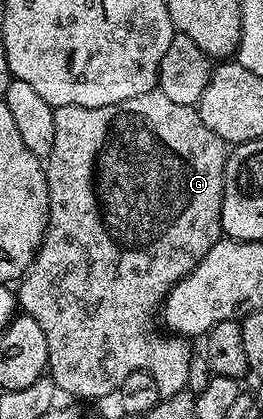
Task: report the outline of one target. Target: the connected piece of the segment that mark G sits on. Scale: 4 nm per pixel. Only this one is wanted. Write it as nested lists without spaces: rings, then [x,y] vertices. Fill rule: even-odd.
[[[158,88],[145,92],[141,96],[133,96],[133,100],[121,100],[121,104],[113,104],[105,108],[81,108],[80,106],[57,106],[54,107],[55,115],[53,116],[53,152],[45,160],[45,169],[47,171],[47,187],[49,188],[49,216],[47,217],[47,231],[43,237],[43,242],[39,245],[39,250],[35,253],[35,260],[31,267],[27,269],[26,274],[17,282],[17,306],[22,313],[33,316],[33,320],[37,320],[37,324],[41,324],[41,332],[45,332],[45,344],[49,344],[49,356],[47,357],[47,369],[49,377],[55,382],[56,391],[72,394],[75,398],[103,398],[106,394],[114,395],[118,391],[121,380],[125,380],[125,376],[129,376],[133,372],[149,372],[149,376],[153,376],[153,380],[157,380],[157,392],[160,399],[172,398],[177,396],[177,392],[187,389],[187,381],[189,380],[189,364],[193,357],[193,351],[190,350],[188,343],[179,336],[168,336],[166,333],[154,334],[151,331],[151,313],[158,311],[163,305],[163,301],[167,299],[167,294],[176,284],[187,274],[193,272],[197,264],[211,248],[215,242],[221,238],[221,208],[223,207],[223,169],[227,163],[228,147],[213,132],[209,132],[209,128],[205,128],[205,124],[201,124],[201,116],[198,109],[194,106],[186,106],[185,104],[173,104],[173,100],[169,100],[169,96],[165,96],[165,92],[161,92]]]

